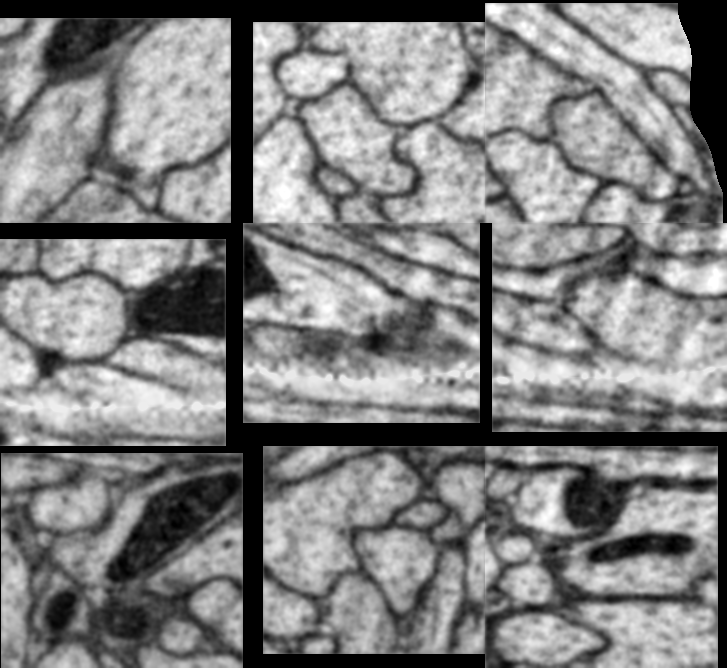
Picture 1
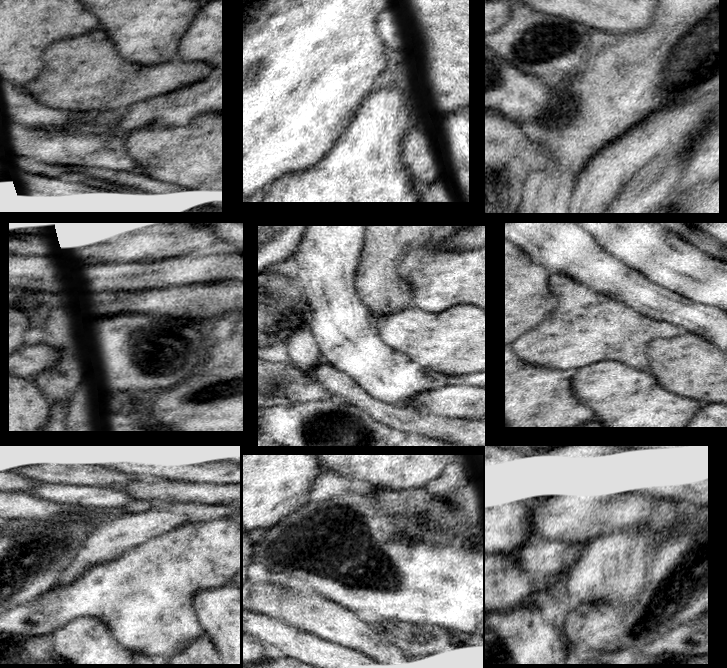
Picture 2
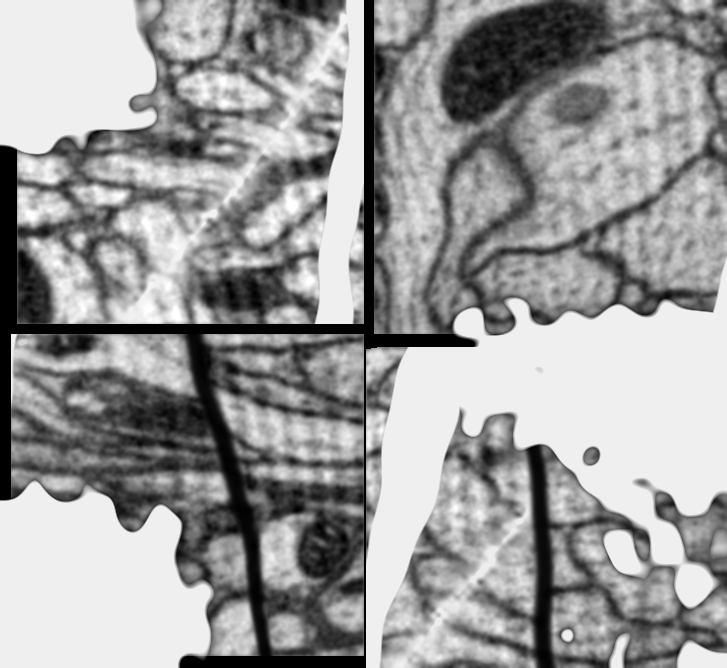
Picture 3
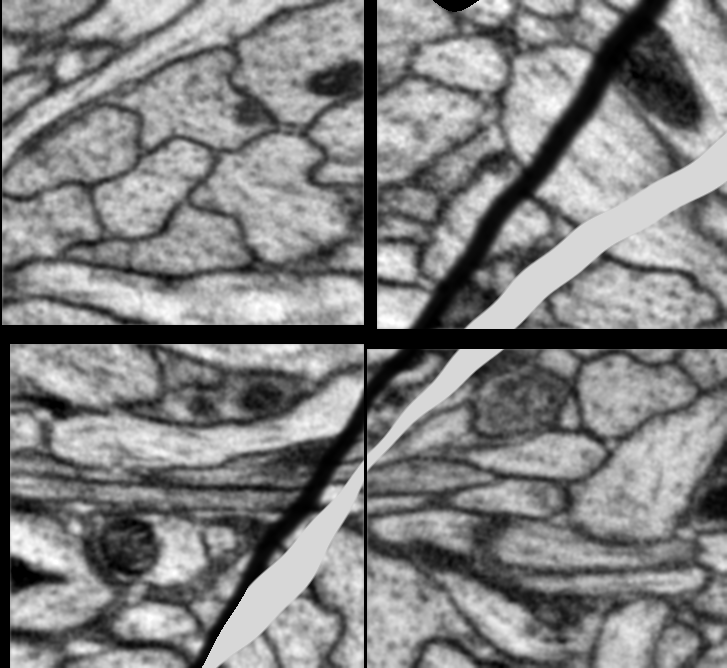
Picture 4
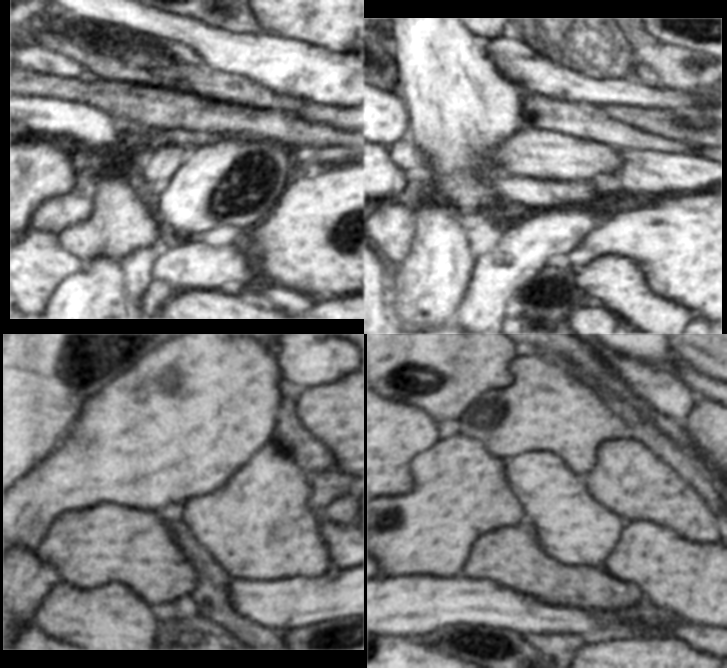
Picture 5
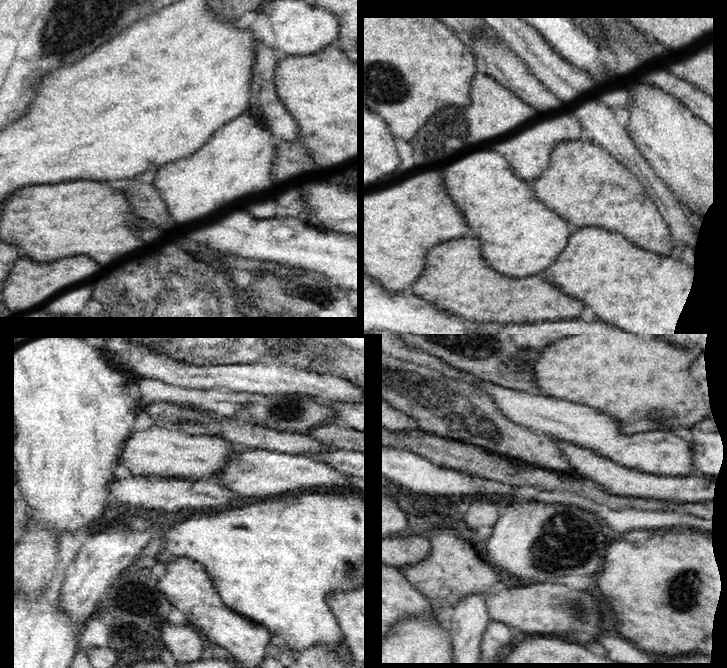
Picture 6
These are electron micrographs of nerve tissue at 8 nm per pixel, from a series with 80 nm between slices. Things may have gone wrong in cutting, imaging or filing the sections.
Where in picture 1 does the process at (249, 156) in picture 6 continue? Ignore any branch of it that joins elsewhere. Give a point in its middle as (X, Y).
(269, 200)

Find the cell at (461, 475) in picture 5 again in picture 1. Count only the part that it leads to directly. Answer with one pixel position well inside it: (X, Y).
(458, 186)

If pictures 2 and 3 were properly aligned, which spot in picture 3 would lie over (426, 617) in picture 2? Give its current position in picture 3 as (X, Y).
(88, 369)

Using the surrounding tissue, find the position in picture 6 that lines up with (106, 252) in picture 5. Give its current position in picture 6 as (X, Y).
(440, 586)

